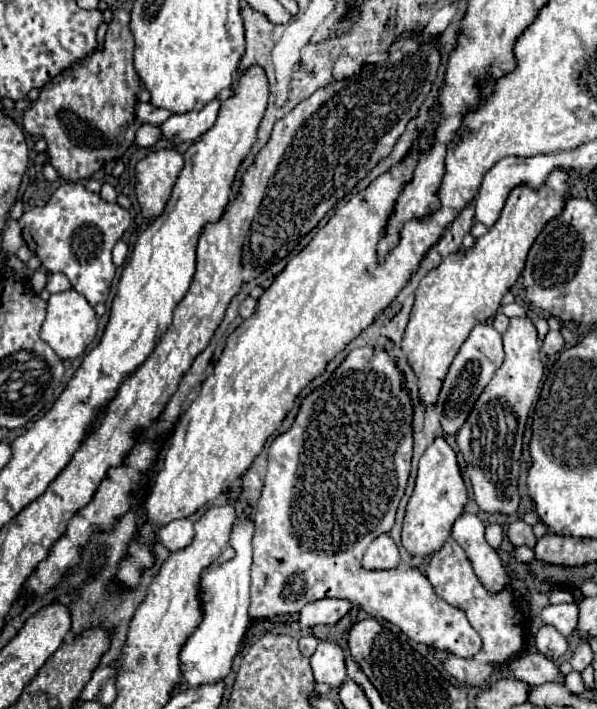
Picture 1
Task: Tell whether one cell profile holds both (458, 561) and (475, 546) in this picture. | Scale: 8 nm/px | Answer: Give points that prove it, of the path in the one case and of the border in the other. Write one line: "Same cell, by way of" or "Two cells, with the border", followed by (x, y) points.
Two cells, with the border (451, 537), (454, 537), (454, 540), (465, 550), (469, 561), (472, 562), (477, 577), (484, 584), (486, 590), (494, 593), (512, 586)

